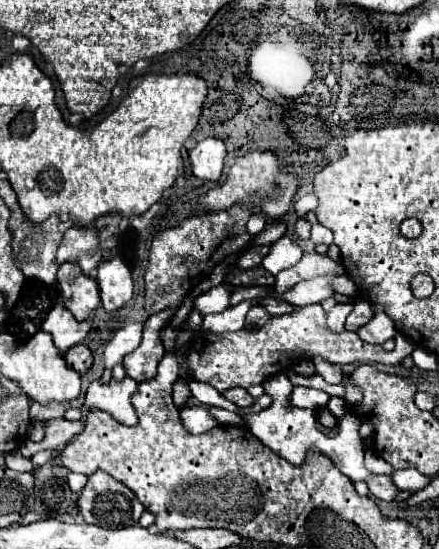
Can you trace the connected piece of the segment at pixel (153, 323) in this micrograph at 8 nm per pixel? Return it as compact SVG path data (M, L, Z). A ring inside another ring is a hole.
M160 312L154 314L146 320L144 326L144 340L142 344L124 358L124 366L126 366L126 374L130 378L134 378L136 382L144 382L144 380L152 380L152 376L156 376L156 368L158 362L164 356L164 346L160 340L160 328L162 324L168 320L170 312Z

